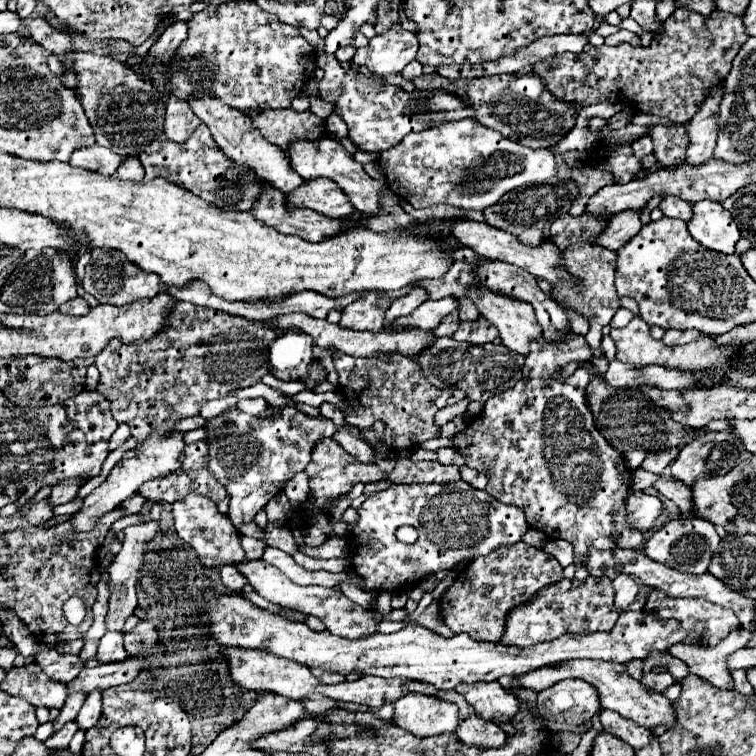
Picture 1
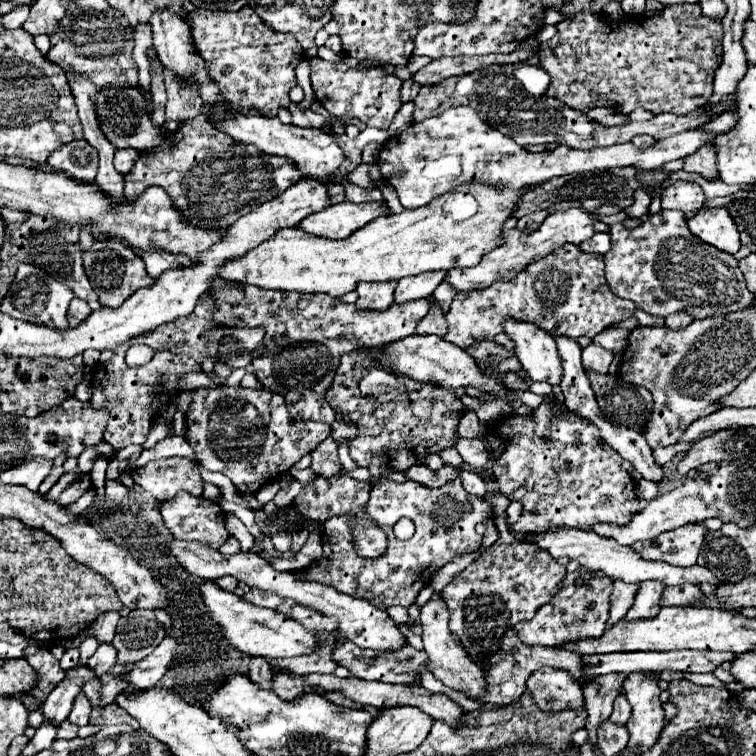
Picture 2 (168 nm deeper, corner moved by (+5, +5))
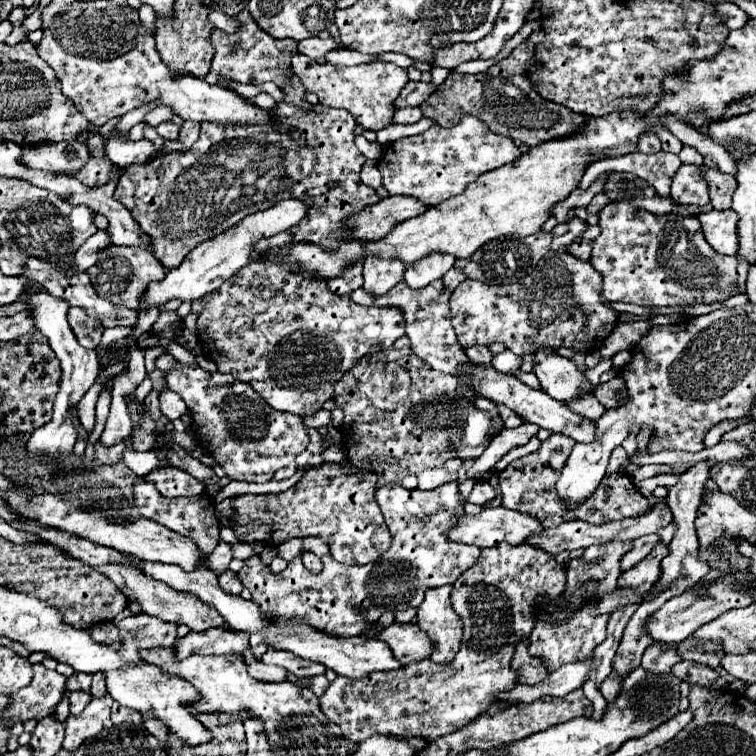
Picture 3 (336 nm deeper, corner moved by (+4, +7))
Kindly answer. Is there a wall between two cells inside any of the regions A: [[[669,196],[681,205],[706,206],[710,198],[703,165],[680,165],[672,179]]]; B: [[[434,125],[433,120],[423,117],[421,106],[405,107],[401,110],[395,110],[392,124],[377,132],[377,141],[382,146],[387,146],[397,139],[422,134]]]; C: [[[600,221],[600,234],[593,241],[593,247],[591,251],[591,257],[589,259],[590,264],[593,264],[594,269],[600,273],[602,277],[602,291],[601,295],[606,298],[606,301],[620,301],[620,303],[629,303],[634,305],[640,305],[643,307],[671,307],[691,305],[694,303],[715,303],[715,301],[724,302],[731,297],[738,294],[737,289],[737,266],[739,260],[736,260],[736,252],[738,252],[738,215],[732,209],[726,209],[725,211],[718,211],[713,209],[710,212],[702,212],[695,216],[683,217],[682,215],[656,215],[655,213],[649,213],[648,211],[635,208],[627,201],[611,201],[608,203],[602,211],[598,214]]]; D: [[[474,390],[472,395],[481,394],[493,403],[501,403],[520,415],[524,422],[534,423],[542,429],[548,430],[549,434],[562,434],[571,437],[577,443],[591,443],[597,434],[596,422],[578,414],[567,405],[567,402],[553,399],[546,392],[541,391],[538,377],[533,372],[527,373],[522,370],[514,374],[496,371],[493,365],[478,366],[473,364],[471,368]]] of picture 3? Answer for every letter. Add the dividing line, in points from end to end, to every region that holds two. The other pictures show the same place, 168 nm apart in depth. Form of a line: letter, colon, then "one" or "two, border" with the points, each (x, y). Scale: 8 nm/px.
A: one
B: two, border (422, 118), (413, 123), (392, 124)
C: two, border (696, 215), (705, 240), (717, 252), (734, 256)
D: two, border (512, 374), (531, 388), (538, 388), (540, 390)

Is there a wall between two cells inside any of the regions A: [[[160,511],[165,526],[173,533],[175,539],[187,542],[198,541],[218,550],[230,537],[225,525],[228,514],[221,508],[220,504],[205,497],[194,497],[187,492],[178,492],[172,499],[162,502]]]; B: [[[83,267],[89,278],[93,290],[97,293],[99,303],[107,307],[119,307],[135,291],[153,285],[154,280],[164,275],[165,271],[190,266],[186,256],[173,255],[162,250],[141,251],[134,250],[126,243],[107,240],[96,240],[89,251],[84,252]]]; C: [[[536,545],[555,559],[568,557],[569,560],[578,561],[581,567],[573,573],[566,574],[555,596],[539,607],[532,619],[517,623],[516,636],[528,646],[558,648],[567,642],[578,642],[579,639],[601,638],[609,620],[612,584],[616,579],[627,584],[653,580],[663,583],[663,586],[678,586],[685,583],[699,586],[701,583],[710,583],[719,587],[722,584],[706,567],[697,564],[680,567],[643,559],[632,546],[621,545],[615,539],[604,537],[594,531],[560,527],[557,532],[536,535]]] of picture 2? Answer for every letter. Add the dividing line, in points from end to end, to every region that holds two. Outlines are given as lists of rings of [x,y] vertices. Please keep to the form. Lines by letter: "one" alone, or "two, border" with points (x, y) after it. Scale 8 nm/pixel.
A: one
B: two, border (136, 250), (144, 263), (146, 272), (153, 280)
C: two, border (580, 568), (591, 571), (598, 570), (614, 579)

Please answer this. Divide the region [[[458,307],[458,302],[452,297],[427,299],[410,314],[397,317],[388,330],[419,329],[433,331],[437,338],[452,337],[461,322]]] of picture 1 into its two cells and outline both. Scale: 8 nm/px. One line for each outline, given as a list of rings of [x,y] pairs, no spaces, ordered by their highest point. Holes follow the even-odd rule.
[[[452,297],[427,299],[410,314],[404,315],[404,317],[397,317],[388,330],[406,331],[408,329],[419,329],[433,331],[447,314],[457,311],[458,307],[458,302]]]
[[[452,311],[451,314],[447,314],[447,316],[440,321],[440,324],[433,330],[433,333],[437,338],[452,337],[460,322],[459,311]]]

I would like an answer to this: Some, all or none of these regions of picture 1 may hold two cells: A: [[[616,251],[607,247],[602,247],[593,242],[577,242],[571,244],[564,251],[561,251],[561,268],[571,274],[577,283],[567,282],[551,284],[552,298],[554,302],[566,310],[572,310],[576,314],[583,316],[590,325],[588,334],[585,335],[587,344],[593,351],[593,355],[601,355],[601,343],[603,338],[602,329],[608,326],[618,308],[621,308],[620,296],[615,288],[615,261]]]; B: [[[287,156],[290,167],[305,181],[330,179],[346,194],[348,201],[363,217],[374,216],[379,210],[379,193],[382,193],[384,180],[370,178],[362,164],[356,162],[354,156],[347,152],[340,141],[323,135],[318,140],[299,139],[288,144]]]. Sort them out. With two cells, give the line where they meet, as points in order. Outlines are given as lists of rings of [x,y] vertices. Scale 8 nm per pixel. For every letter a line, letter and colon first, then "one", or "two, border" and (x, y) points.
A: one
B: one

